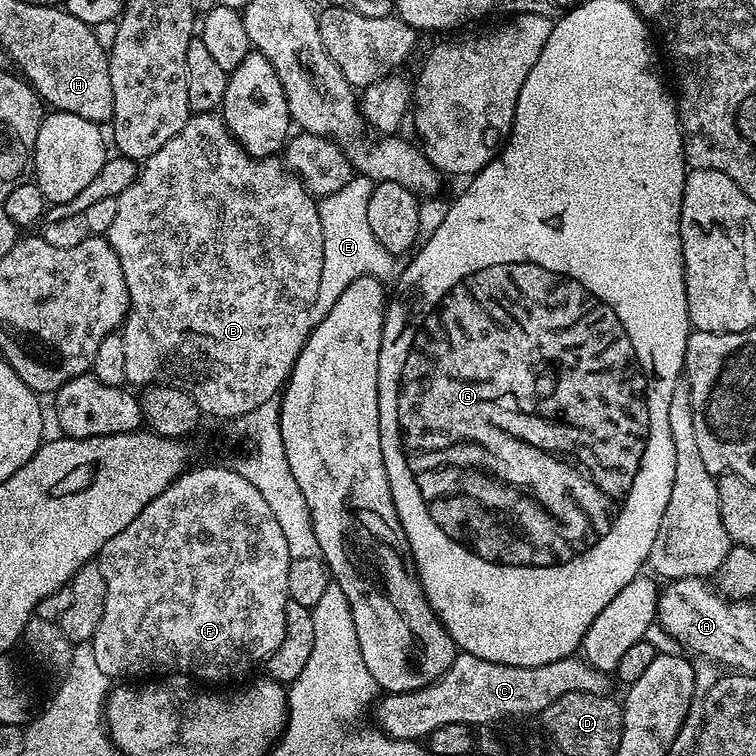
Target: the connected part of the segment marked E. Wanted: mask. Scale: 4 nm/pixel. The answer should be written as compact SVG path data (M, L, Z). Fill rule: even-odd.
M356 174L340 190L321 197L317 203L323 230L323 260L317 297L310 308L312 326L318 325L330 314L330 309L338 302L339 295L355 278L374 277L384 282L394 268L393 253L386 250L374 237L367 217L370 194L373 193L375 185L376 182L368 176Z

